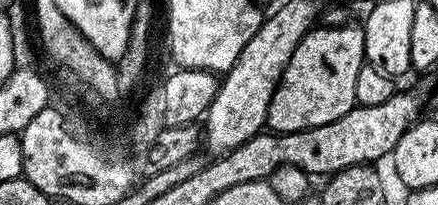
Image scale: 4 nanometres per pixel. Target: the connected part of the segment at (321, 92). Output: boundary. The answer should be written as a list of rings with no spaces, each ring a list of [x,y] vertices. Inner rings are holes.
[[[318,25],[298,42],[268,105],[266,127],[271,132],[287,135],[300,129],[312,129],[316,125],[328,125],[328,121],[336,121],[336,117],[344,117],[344,113],[348,113],[356,106],[356,76],[364,65],[366,46],[363,28],[354,26]]]

